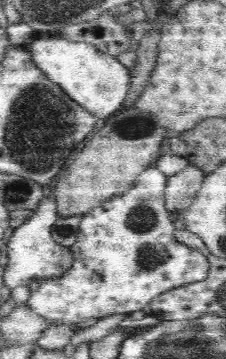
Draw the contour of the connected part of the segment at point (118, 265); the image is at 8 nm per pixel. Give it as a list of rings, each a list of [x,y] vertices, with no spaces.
[[[155,165],[148,167],[126,191],[83,215],[76,243],[69,247],[73,257],[72,267],[60,279],[30,283],[31,295],[26,304],[32,312],[57,324],[76,324],[90,317],[101,319],[116,313],[130,314],[142,310],[161,293],[192,281],[204,281],[208,273],[206,257],[200,251],[182,245],[174,237],[172,214],[165,207],[167,179]]]

